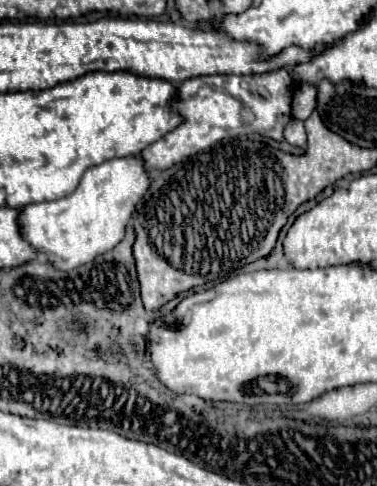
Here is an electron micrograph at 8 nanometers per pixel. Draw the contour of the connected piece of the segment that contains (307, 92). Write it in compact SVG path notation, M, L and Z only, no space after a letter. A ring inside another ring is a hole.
M301 82L295 86L295 94L293 94L293 116L301 122L305 122L311 112L315 110L315 86Z

